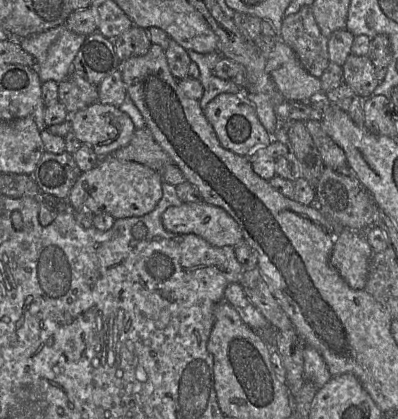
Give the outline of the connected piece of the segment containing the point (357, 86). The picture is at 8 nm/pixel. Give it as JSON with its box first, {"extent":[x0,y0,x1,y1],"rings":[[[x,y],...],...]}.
{"extent":[342,53,380,99],"rings":[[[351,53],[342,66],[342,71],[343,82],[363,99],[372,96],[380,83],[368,56],[356,56]]]}

